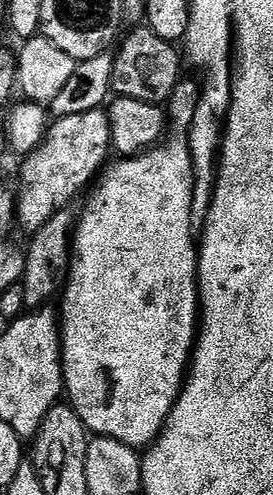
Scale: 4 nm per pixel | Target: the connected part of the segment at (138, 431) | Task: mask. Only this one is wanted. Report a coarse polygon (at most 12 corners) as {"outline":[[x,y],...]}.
{"outline":[[189,128],[100,174],[59,297],[90,434],[157,440],[199,328]]}

